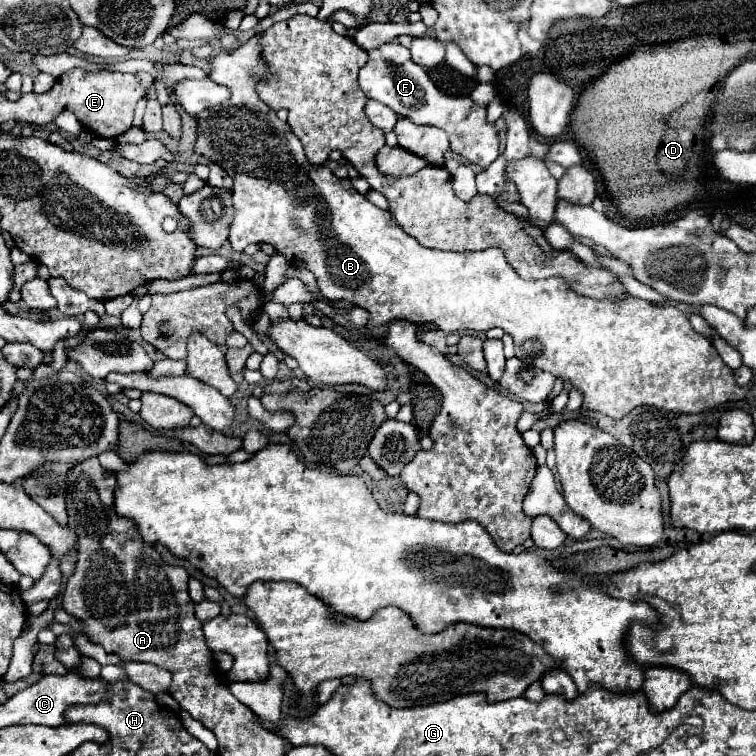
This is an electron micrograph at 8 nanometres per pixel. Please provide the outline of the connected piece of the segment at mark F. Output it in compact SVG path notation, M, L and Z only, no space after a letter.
M384 43L376 49L368 51L368 63L360 69L360 89L370 97L376 99L384 105L388 105L390 109L394 109L400 117L410 119L416 125L432 125L438 129L444 129L450 137L450 149L454 153L458 153L460 157L464 157L468 163L474 163L482 169L488 169L488 165L492 161L496 161L498 157L498 129L494 127L494 123L488 123L486 119L486 106L475 103L469 96L456 97L456 95L446 95L442 93L428 77L426 69L418 67L412 59L410 59L410 51L406 47L402 47L400 43Z

